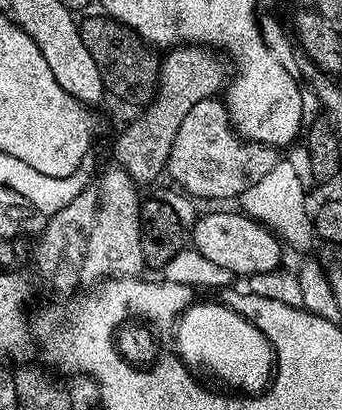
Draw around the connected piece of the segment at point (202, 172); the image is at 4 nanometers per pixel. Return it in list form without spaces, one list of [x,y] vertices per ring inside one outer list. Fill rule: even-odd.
[[[220,98],[204,99],[191,109],[179,125],[171,145],[167,175],[197,199],[236,200],[249,186],[266,176],[279,155],[265,143],[250,143],[233,130],[229,111]]]

